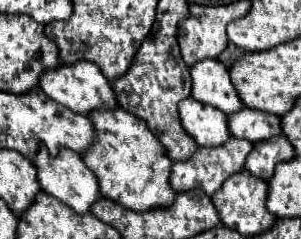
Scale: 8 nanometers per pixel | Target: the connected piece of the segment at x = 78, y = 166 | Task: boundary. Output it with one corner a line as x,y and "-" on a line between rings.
41,146
37,156
33,158
33,166
37,170
37,180
39,180
41,190
55,196
57,200
61,200
63,204
67,204
69,208
73,208
81,214
89,212
89,206
93,202
97,202
97,198
101,198
97,180
93,178
93,172
85,166
85,162
81,162
79,154
73,154
73,150
59,148
59,152
55,156
51,156
49,150
45,146

